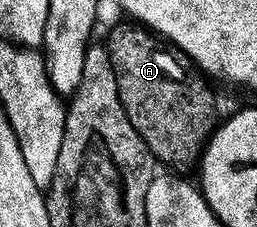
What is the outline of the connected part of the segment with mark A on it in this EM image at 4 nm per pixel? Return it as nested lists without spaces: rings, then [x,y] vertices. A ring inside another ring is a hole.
[[[135,21],[124,22],[128,23],[120,23],[117,27],[109,29],[106,50],[110,57],[110,65],[114,69],[114,77],[118,81],[118,97],[122,101],[122,109],[126,109],[126,117],[130,117],[130,125],[138,129],[138,137],[146,141],[157,164],[169,163],[172,167],[195,164],[203,152],[205,143],[212,138],[212,132],[218,123],[216,99],[212,96],[207,81],[203,79],[205,76],[196,69],[187,71],[184,68],[185,60],[175,50],[165,46],[155,34],[142,29],[141,24]]]

